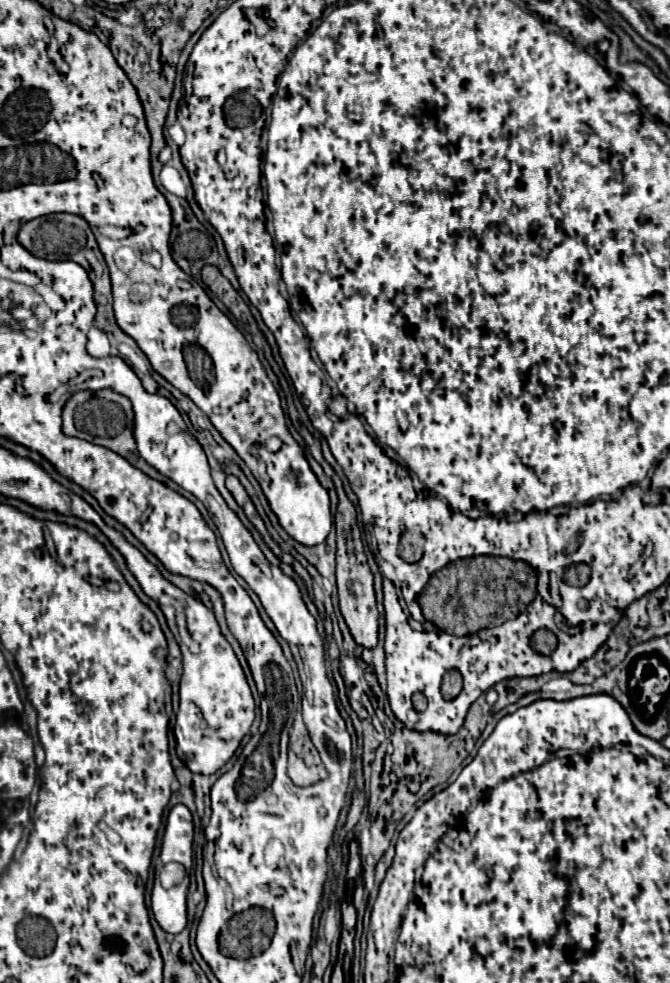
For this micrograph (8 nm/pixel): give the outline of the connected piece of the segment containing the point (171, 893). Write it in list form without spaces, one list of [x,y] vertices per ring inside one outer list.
[[[158,880],[154,884],[152,912],[154,912],[154,918],[158,920],[158,924],[170,934],[178,934],[186,928],[186,922],[188,922],[188,918],[186,918],[188,916],[186,914],[188,884],[190,884],[190,880],[184,880],[182,884],[178,884],[170,890],[162,888]]]

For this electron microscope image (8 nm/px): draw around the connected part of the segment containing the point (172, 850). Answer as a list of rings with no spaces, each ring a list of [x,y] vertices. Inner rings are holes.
[[[178,804],[170,810],[168,822],[166,822],[165,834],[159,855],[159,869],[169,862],[182,864],[189,872],[193,866],[193,817],[184,804]]]

